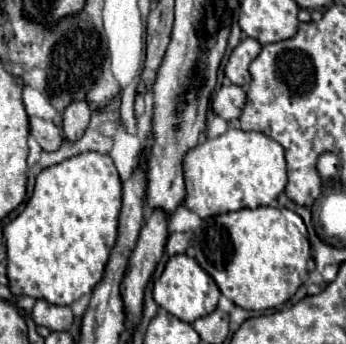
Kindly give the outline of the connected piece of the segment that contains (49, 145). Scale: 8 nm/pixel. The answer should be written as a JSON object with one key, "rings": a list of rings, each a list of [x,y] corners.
{"rings":[[[31,117],[31,135],[37,139],[37,143],[45,151],[57,151],[63,143],[63,135],[57,129],[57,125],[53,125],[51,121],[37,119],[37,117]]]}

